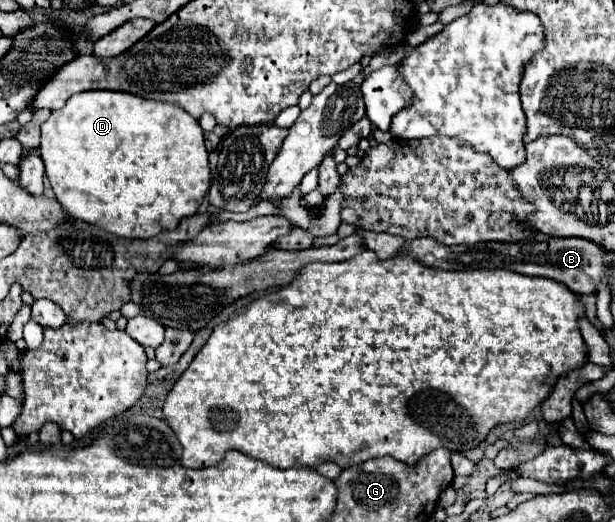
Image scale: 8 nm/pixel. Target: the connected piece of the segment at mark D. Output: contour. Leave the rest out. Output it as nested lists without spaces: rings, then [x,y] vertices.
[[[85,91],[85,93],[75,93],[63,109],[51,111],[49,119],[41,125],[41,147],[39,147],[41,159],[45,163],[45,171],[51,183],[51,189],[57,197],[57,201],[63,205],[65,211],[69,211],[73,217],[83,219],[85,223],[93,223],[113,235],[127,237],[127,239],[151,239],[159,235],[163,229],[175,229],[181,219],[195,215],[199,211],[199,205],[203,203],[209,185],[211,185],[211,169],[209,169],[209,153],[205,149],[205,139],[203,139],[203,129],[199,123],[187,113],[181,111],[177,105],[161,103],[155,99],[141,99],[137,95],[125,95],[123,91]]]

